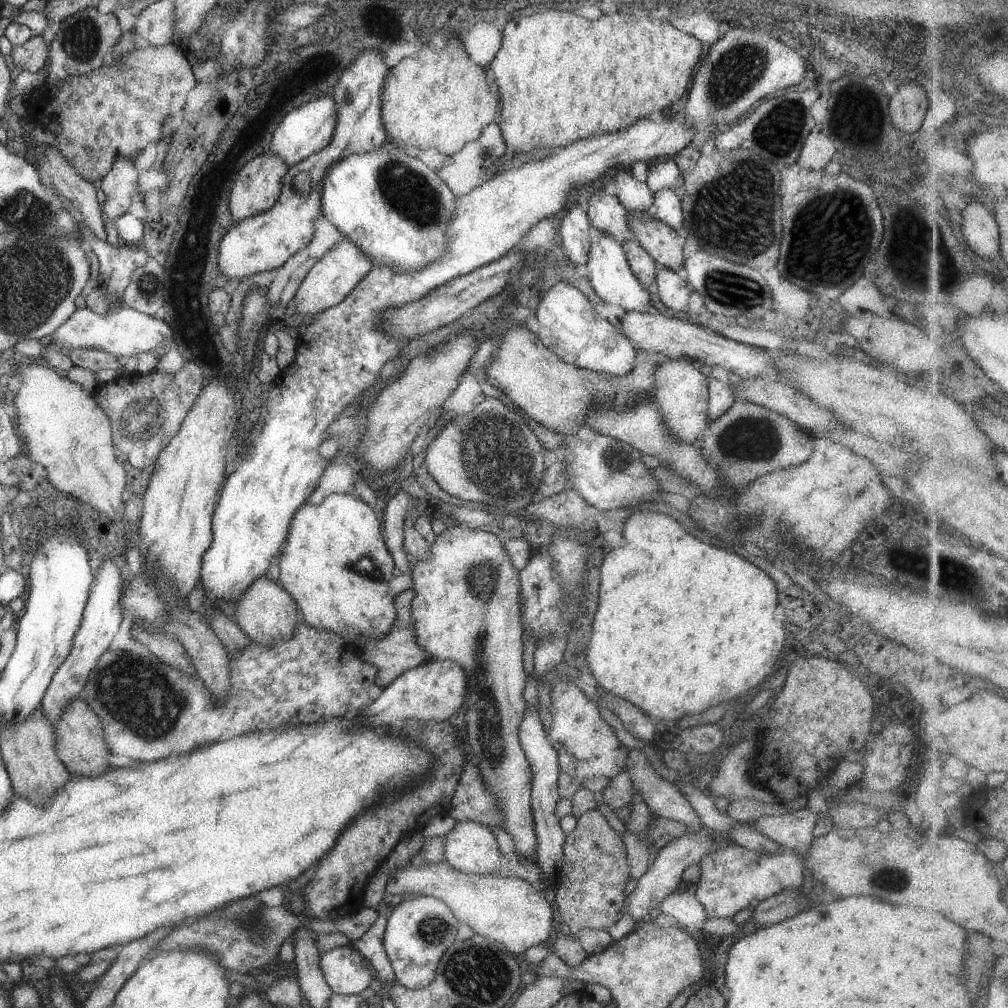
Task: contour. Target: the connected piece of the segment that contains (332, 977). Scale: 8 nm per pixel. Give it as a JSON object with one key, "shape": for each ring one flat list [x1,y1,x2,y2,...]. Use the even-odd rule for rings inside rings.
{"shape":[[350,945,318,955,323,978,333,993,355,995,369,986,373,973,367,961]]}

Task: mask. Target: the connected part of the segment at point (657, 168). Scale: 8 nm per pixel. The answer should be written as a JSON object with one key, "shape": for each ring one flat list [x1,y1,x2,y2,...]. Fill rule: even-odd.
{"shape":[[655,159,648,163,645,183,651,194,663,188,679,192,683,186,683,178,674,161]]}

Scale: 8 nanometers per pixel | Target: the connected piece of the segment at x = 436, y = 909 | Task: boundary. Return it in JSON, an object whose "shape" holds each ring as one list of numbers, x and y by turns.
{"shape":[[413,896,393,907,386,920,383,948,396,983,407,989,420,989,431,982,439,958,455,942,458,922,451,909,432,896]]}

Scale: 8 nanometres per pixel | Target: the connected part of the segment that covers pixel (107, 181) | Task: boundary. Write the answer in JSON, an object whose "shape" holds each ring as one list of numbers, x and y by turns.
{"shape":[[117,158,111,168,101,178,99,191,104,192,101,212,110,220,125,213,131,202,140,200,137,192,137,176,139,173,127,158]]}

